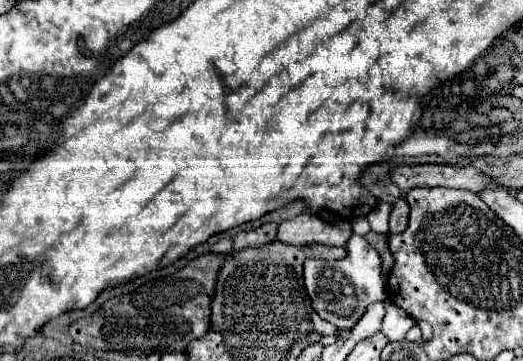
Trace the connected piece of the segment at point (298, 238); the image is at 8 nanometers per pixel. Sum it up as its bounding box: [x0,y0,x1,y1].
[277,213,351,247]

